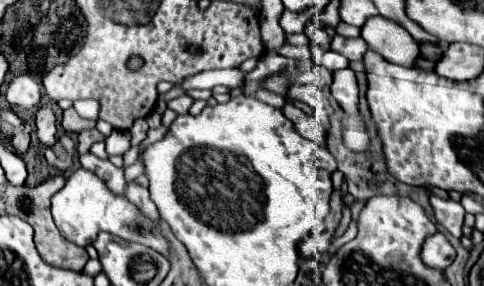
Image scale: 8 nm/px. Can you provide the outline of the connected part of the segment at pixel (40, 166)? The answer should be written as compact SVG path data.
M31 137L31 147L29 147L29 151L25 155L29 155L31 149L33 149L33 159L25 159L25 165L27 165L27 181L25 181L25 185L27 187L35 187L35 185L43 183L45 179L55 177L59 173L57 169L53 169L45 161L45 157L43 157L45 145L37 137Z

